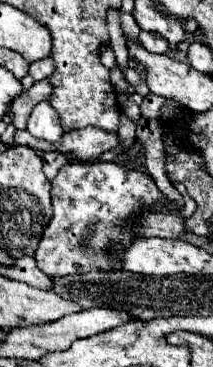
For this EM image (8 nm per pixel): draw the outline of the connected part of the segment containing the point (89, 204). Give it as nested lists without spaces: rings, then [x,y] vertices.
[[[67,163],[51,181],[53,217],[39,241],[35,261],[49,275],[85,273],[93,269],[119,269],[119,263],[107,255],[113,241],[129,245],[135,235],[123,229],[123,221],[133,219],[141,209],[163,199],[147,173],[117,163]]]

